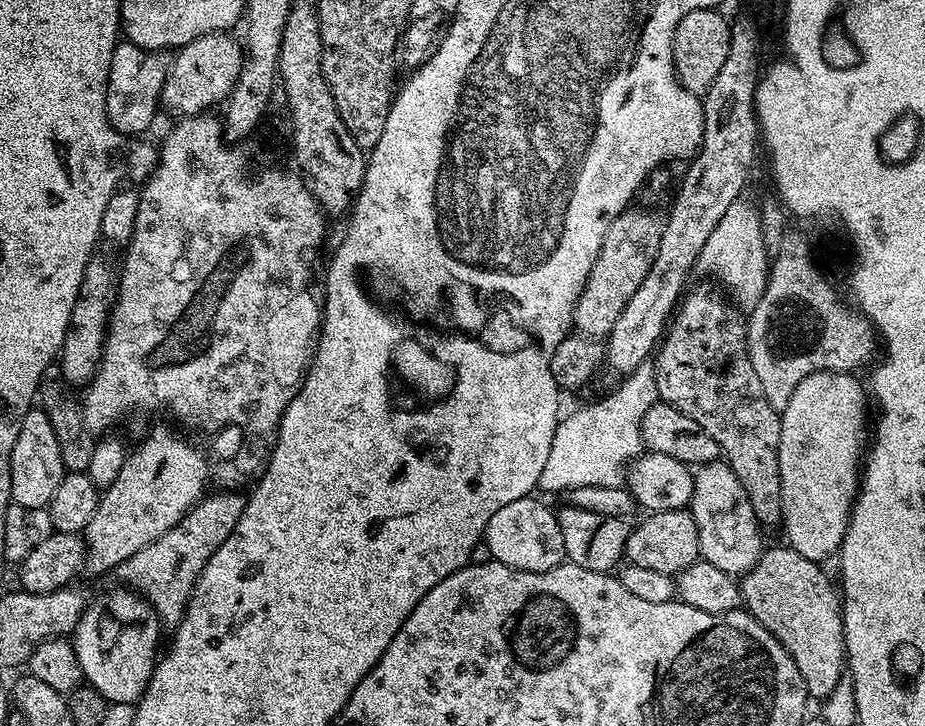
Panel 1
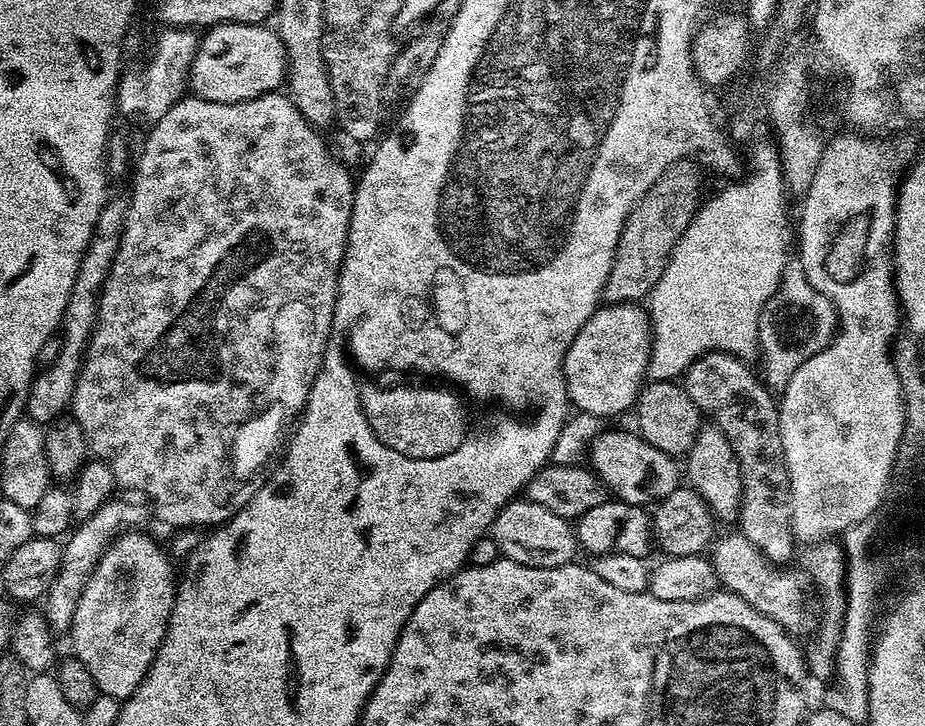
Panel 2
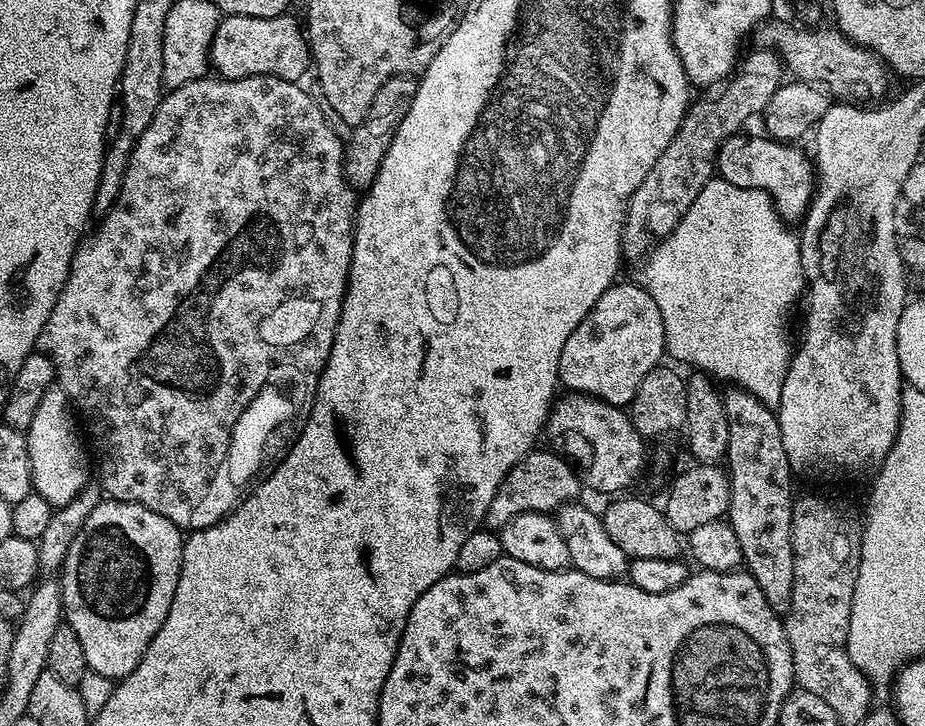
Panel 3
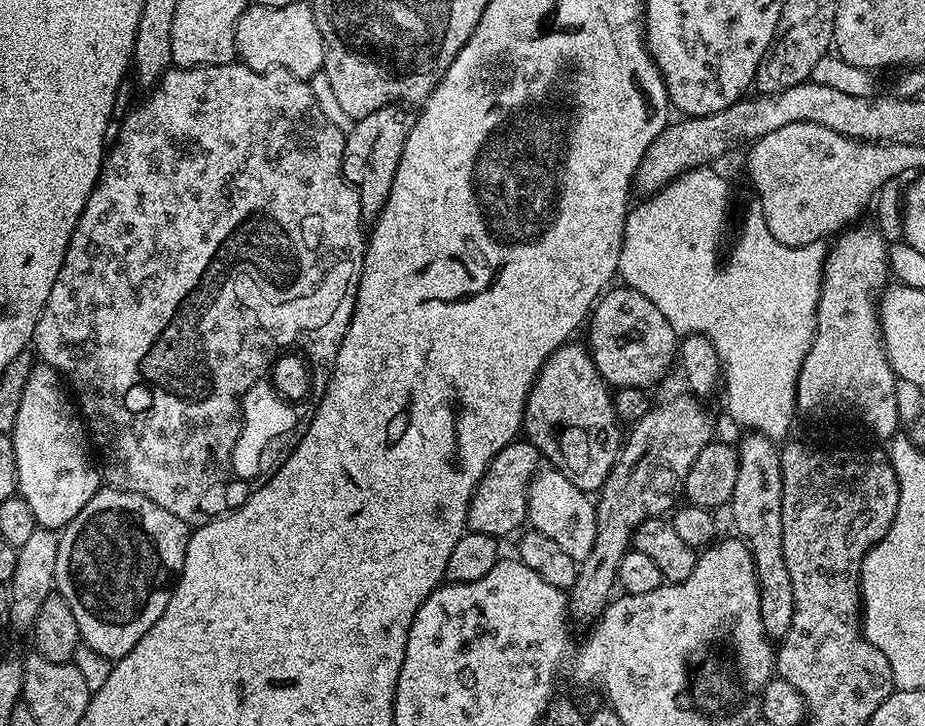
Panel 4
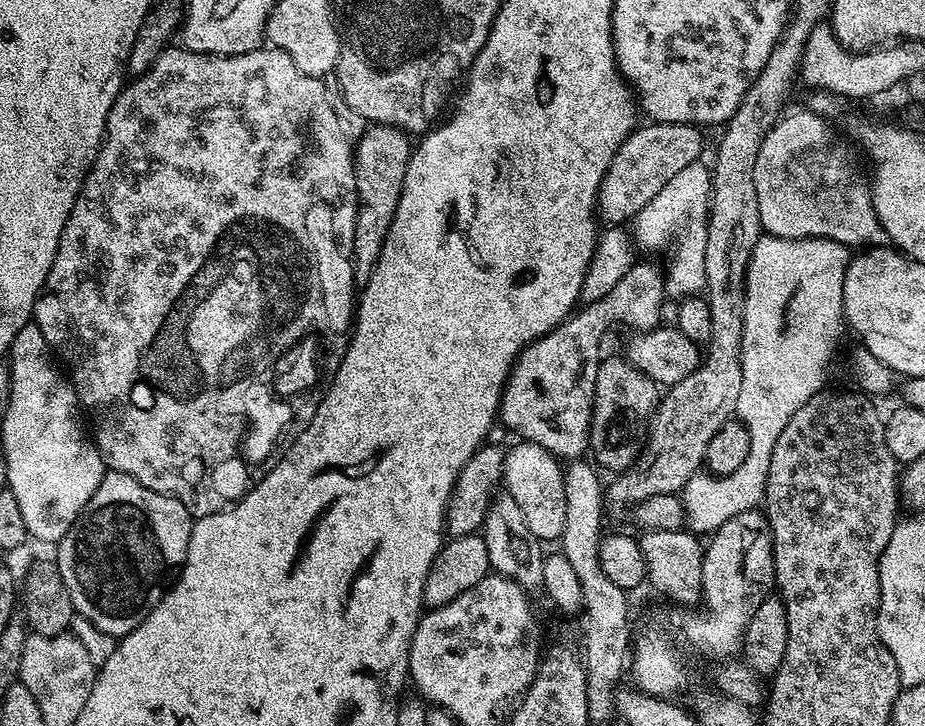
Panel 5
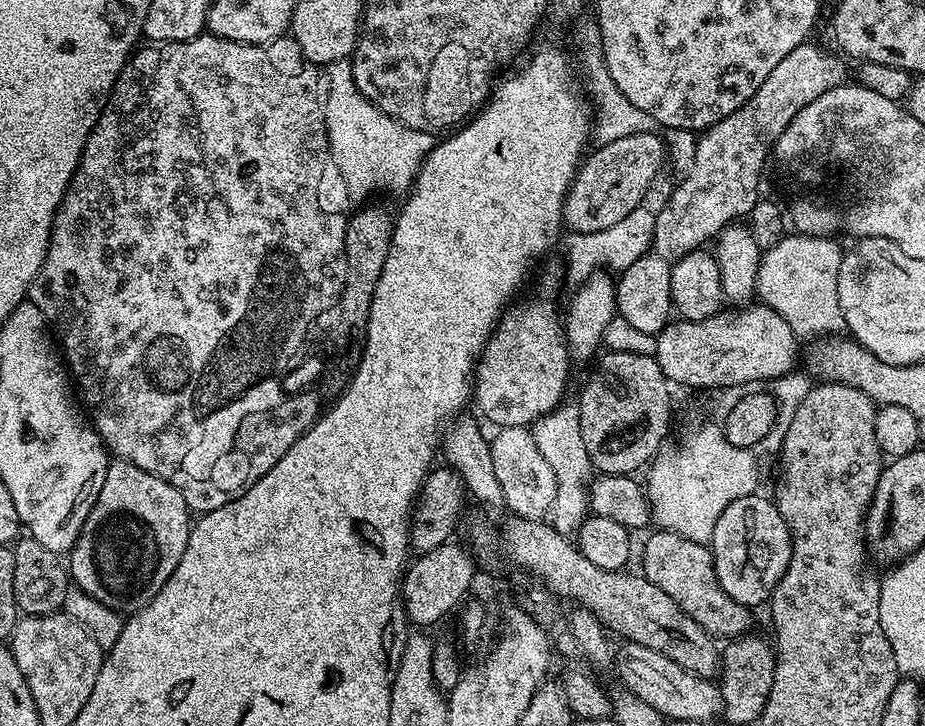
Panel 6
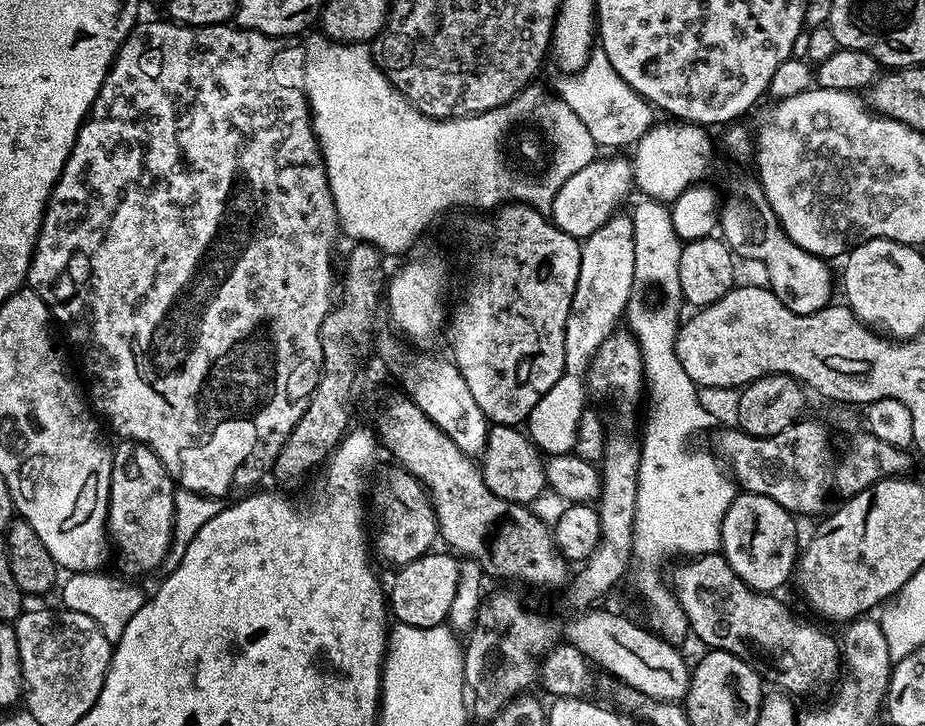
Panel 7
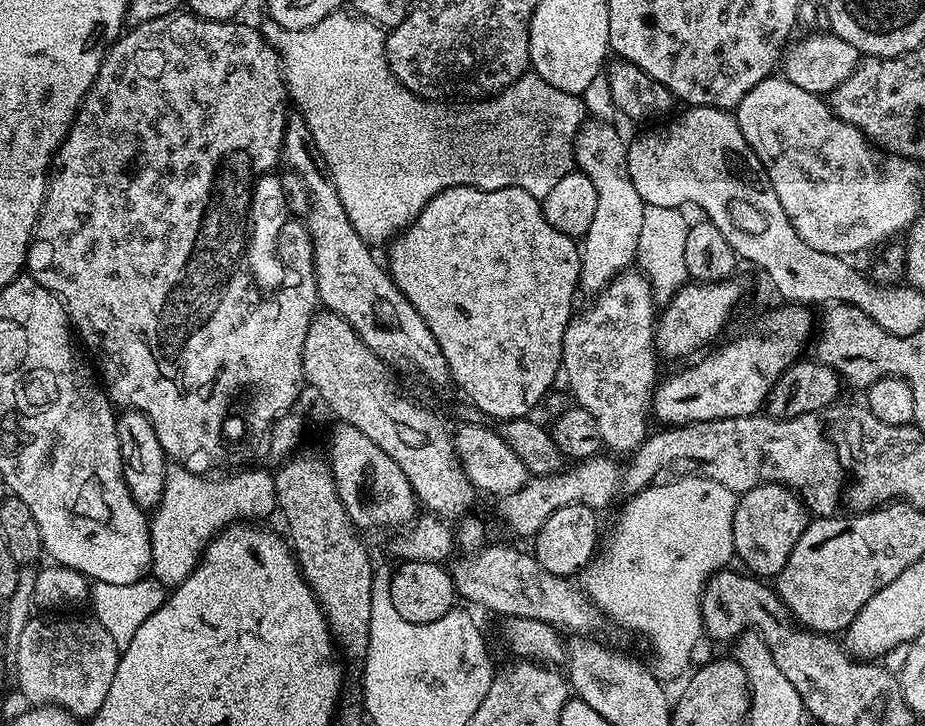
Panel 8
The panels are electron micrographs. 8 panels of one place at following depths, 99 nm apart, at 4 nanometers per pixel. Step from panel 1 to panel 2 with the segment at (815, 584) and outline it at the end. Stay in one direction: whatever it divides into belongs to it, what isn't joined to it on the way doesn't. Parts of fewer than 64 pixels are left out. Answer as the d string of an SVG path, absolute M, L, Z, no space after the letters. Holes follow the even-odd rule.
M732 530L729 536L715 537L710 548L710 559L716 571L717 581L727 591L738 594L763 616L778 622L778 626L785 628L789 636L807 637L813 631L818 620L817 613L813 605L811 608L807 598L804 597L805 581L803 579L800 581L791 572L791 567L769 562L762 554L762 550L754 546L754 542L750 542L736 530Z

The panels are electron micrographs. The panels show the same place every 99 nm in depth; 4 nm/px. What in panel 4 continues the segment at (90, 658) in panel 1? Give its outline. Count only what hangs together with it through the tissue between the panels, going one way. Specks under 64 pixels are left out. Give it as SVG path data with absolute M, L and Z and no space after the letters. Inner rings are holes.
M102 486L82 506L82 510L59 533L57 542L57 562L54 567L55 591L73 611L80 627L80 639L90 645L98 654L110 661L121 660L162 618L162 610L172 597L172 589L180 576L186 558L186 546L190 526L182 518L174 518L170 510L162 510L158 502L142 498L126 490Z

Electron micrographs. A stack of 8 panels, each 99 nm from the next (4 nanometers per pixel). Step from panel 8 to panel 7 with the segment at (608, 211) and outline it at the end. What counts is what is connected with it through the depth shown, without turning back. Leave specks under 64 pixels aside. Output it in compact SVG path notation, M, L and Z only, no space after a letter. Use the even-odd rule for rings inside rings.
M617 214L611 216L594 234L583 237L580 245L580 265L578 266L578 282L574 286L574 298L570 302L570 310L566 318L566 330L564 331L564 372L534 402L534 410L530 410L526 421L526 435L541 453L548 456L566 455L571 453L576 446L578 438L578 426L584 413L584 409L590 400L590 393L586 383L588 374L588 363L594 358L598 346L610 338L610 334L617 331L619 322L627 313L630 307L632 292L634 293L634 226L632 225L631 215Z

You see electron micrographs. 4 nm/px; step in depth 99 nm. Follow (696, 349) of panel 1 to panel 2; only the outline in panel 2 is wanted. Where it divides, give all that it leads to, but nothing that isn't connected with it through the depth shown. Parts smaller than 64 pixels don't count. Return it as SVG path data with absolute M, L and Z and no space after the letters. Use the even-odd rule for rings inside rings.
M706 352L698 357L682 375L682 386L690 394L690 402L698 406L701 417L707 418L726 434L730 446L734 446L734 458L738 458L738 470L742 474L742 498L738 531L745 536L772 564L781 566L789 563L792 551L798 548L798 541L792 532L792 507L790 506L790 486L786 474L786 458L782 454L782 434L780 433L780 409L773 393L757 373L747 368L745 361L729 352Z

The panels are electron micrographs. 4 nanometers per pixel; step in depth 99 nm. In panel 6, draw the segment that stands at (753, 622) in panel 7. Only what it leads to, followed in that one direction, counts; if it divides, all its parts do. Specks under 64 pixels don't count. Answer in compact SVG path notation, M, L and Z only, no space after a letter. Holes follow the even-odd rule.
M656 530L653 533L645 542L644 553L640 556L640 564L644 567L641 568L643 576L654 582L654 586L659 586L663 592L670 594L670 598L674 598L674 602L678 602L678 606L682 606L682 610L686 610L686 614L690 614L690 618L694 618L694 622L698 622L698 626L702 626L702 630L709 632L717 641L731 642L745 635L751 629L748 627L752 624L753 613L745 604L734 602L734 598L730 598L730 594L722 590L711 547L707 544L695 544L690 542L690 538L682 538L673 532Z

